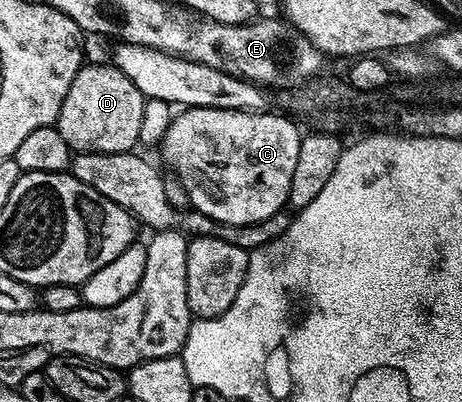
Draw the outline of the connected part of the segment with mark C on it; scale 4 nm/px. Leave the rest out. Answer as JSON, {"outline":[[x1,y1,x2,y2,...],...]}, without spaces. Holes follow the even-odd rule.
{"outline":[[186,109,179,112,174,118,174,122,168,127,168,131,162,136,160,142,160,150,162,149,162,157,170,164,173,176,188,191,188,199,191,206,197,212,202,213,205,217,210,217,214,221,223,221,226,225,243,225,244,223,256,223,268,219,272,215,283,212,284,206,287,204,290,195,290,184,292,183,292,170,296,168,296,155,300,152,300,143,303,134,298,133,298,129,286,117,277,117,274,111,263,111,260,113,245,113,239,109],[238,177,238,181,243,185,243,189,230,189,234,185,234,180],[206,181,214,189,226,188,223,193,206,193]]}

